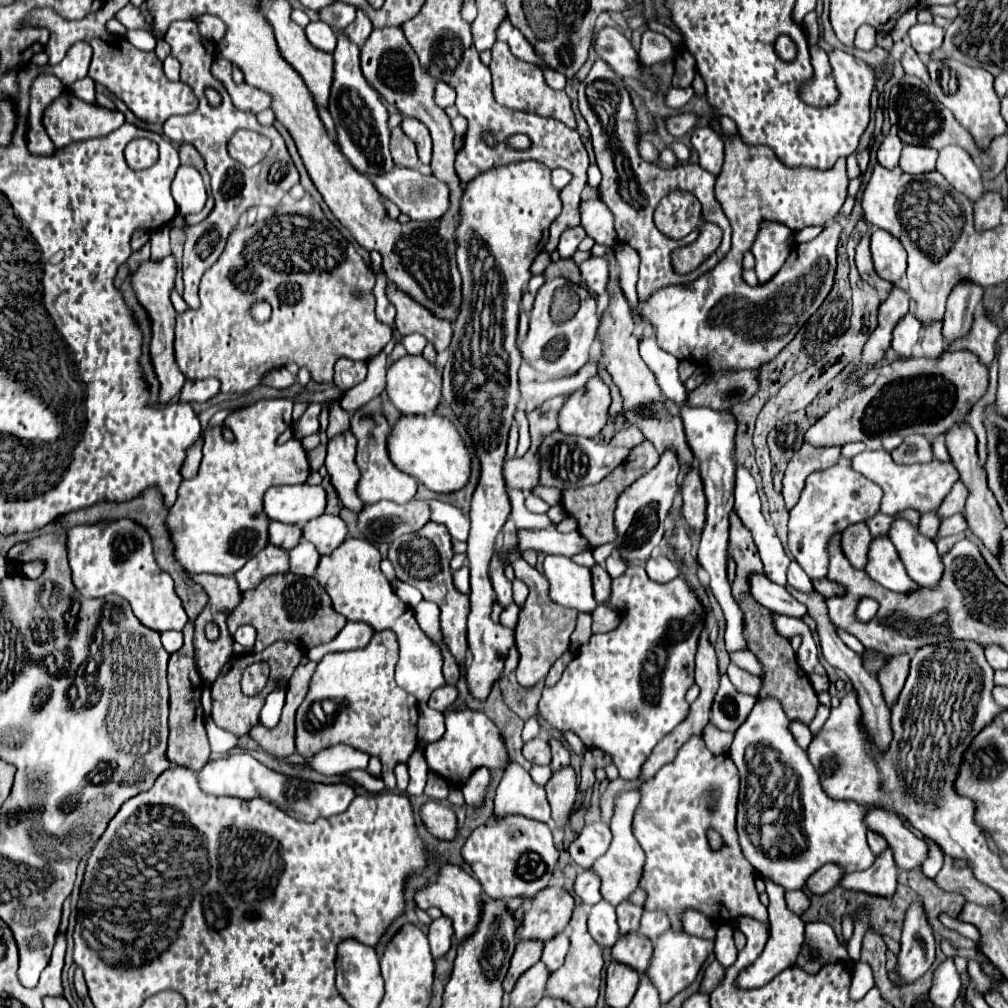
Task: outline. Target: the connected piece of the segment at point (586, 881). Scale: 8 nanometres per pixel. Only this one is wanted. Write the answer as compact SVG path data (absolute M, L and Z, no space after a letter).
M586 869L580 871L580 875L576 877L576 895L586 903L586 905L596 905L602 895L600 895L600 879L596 879L596 871Z

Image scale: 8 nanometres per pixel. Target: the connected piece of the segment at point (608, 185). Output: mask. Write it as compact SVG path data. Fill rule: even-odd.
M598 59L594 67L590 69L588 77L580 83L578 89L578 103L580 103L580 113L586 121L590 121L590 131L592 131L592 143L594 143L594 153L596 165L602 171L602 183L598 189L600 199L610 207L610 211L616 217L616 233L618 241L628 243L634 247L642 259L640 263L640 279L638 279L638 297L644 301L648 295L654 291L668 287L668 285L686 285L710 271L730 249L730 221L726 219L720 203L714 197L714 181L716 176L708 171L704 171L698 164L685 164L684 167L674 167L674 169L660 169L648 161L644 161L638 153L638 135L640 127L636 121L636 109L632 105L630 93L624 85L624 81L608 67L606 61ZM670 191L688 191L696 195L696 199L702 205L702 219L708 223L716 223L724 231L724 239L720 247L692 273L680 275L672 267L672 251L686 247L698 239L698 231L686 235L680 241L672 241L666 235L662 235L652 221L654 209L658 207L660 199L668 195Z

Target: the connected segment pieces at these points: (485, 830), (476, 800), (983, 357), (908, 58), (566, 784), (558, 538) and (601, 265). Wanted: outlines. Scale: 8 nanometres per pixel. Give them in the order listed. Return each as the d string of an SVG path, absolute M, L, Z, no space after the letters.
M510 815L506 819L492 817L486 825L478 827L464 843L462 857L472 867L474 877L490 899L522 897L524 903L530 903L540 889L548 887L558 861L558 851L548 825L522 815Z
M480 767L478 771L474 771L472 779L468 779L460 785L466 805L470 805L474 809L482 809L486 803L486 791L488 791L490 781L492 781L492 775L486 767Z
M982 311L976 315L972 331L968 337L957 339L954 343L946 345L946 351L956 351L966 349L972 351L980 363L984 363L986 367L990 365L990 361L994 359L994 347L996 347L996 339L1000 337L1000 327L994 319L988 319Z
M912 47L906 49L906 53L904 53L904 57L902 57L902 67L904 67L904 71L906 71L908 75L914 75L914 77L922 79L924 83L930 83L926 65L922 63L922 59L918 57L918 53L916 53Z
M572 765L562 767L560 771L552 773L552 779L546 783L546 795L548 803L552 805L552 821L556 823L558 829L564 829L568 823L570 809L576 801L578 789L576 789L576 773Z
M556 529L548 531L520 531L518 533L520 539L520 549L536 549L548 555L578 555L584 551L594 551L594 547L590 547L588 539L584 539L584 535L580 535L578 531L572 533L558 533Z
M590 257L584 263L580 263L580 271L582 277L586 279L586 287L596 293L596 295L604 295L606 293L606 285L608 285L608 261L606 257Z

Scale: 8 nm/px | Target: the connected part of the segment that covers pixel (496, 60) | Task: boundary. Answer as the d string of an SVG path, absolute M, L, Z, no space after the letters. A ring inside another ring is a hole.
M502 41L494 43L490 71L492 71L494 97L500 105L504 105L508 109L520 109L520 111L536 113L536 115L542 115L542 117L552 117L552 119L564 121L570 129L576 129L576 121L574 121L574 113L570 109L568 95L564 91L550 89L544 81L542 69L534 63L526 63L526 61L518 59L516 55L512 55L508 43L502 43Z

